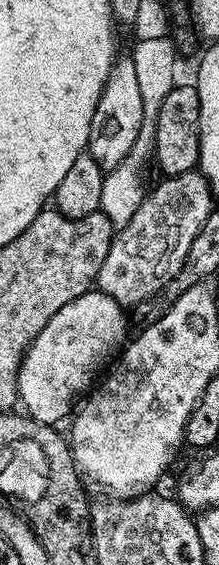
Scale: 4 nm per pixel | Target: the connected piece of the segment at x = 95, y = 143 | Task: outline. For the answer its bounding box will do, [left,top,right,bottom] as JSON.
[86,55,142,171]

